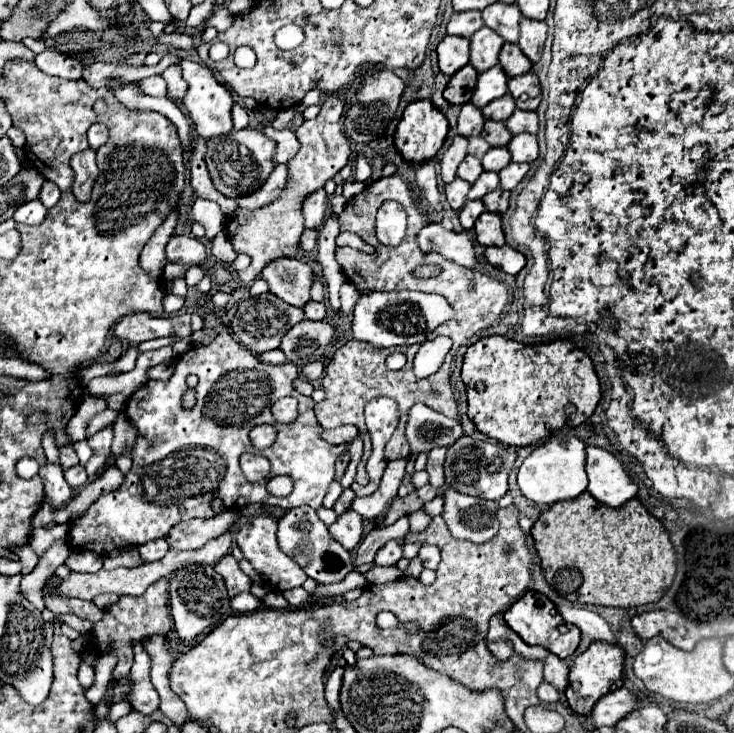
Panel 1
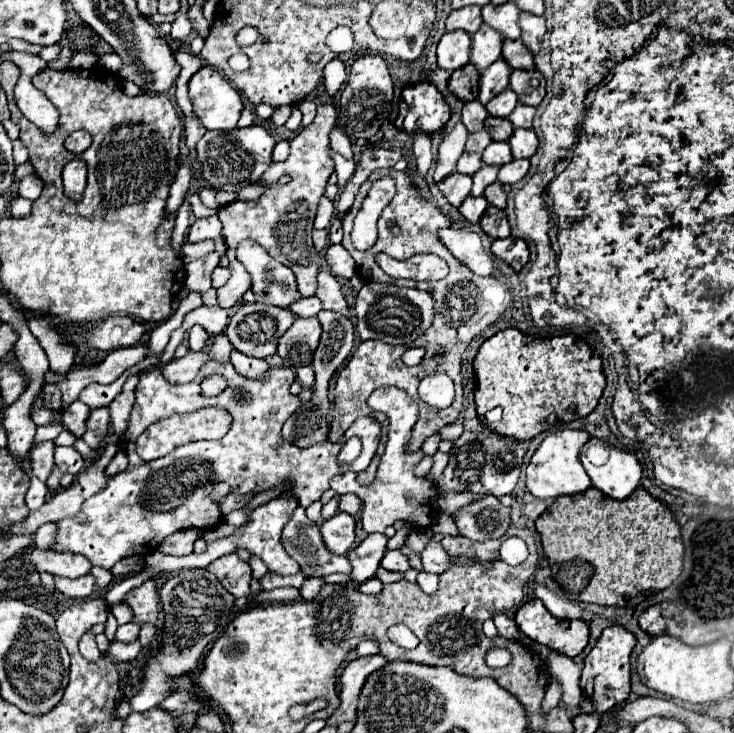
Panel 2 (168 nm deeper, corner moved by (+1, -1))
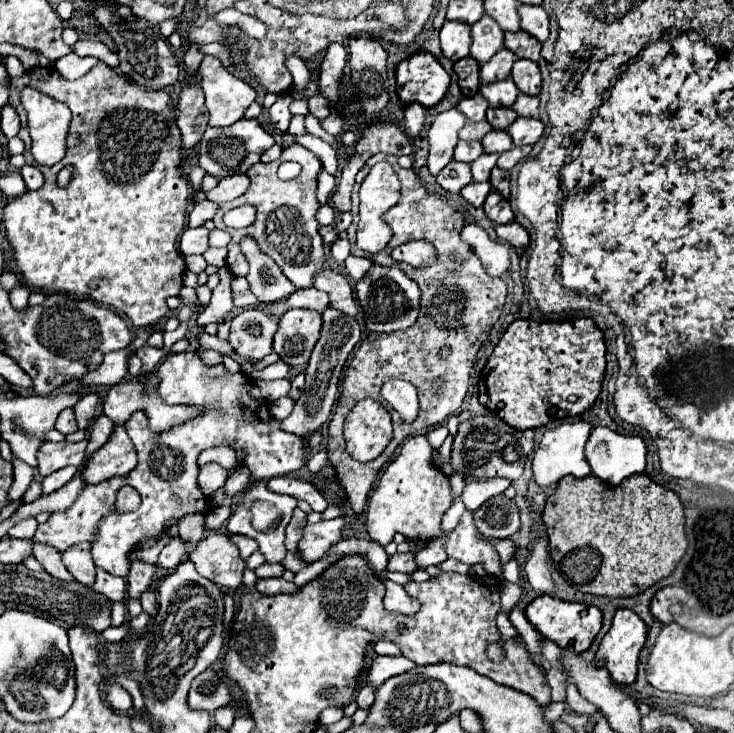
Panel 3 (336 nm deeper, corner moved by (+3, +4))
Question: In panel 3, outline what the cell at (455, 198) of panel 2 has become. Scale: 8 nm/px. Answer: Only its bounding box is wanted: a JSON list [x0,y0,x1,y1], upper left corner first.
[438,161,472,193]

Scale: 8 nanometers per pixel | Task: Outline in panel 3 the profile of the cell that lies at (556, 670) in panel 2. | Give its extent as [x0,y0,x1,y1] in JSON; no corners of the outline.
[566,683,598,715]

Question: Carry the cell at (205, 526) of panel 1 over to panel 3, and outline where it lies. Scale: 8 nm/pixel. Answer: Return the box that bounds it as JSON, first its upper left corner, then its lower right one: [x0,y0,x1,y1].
[158,537,186,569]

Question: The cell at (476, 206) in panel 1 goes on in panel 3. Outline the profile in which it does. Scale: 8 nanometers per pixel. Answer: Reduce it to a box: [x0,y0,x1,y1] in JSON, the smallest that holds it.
[460,181,492,207]

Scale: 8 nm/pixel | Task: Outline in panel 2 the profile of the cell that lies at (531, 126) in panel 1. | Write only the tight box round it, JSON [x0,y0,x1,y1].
[508,104,536,128]

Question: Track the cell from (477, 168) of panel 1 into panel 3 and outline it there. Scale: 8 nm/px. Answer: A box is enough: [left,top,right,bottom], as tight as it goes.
[454,141,484,163]

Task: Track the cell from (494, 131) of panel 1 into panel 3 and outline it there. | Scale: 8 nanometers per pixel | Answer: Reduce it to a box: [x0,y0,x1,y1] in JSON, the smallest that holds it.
[488,107,516,129]

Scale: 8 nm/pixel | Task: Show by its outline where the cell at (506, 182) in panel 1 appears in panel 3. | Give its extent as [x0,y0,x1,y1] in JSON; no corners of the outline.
[498,145,530,171]

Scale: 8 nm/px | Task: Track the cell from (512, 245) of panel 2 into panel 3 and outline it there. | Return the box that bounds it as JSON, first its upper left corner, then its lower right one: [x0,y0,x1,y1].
[496,223,530,249]

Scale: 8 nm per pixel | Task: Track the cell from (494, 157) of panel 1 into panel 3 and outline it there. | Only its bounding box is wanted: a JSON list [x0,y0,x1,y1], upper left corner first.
[482,129,512,153]

